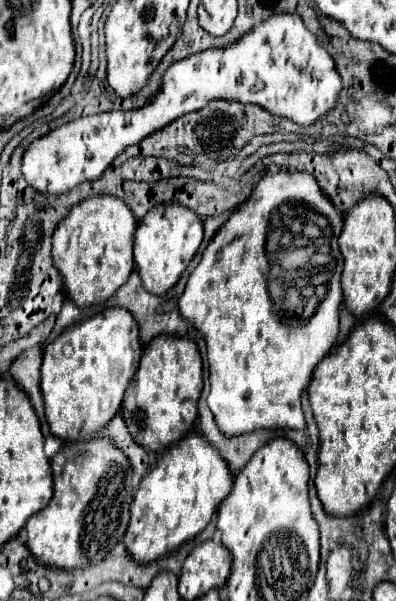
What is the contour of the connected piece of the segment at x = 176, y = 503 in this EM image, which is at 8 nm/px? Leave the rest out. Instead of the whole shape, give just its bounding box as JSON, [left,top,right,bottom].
[126,431,234,561]

